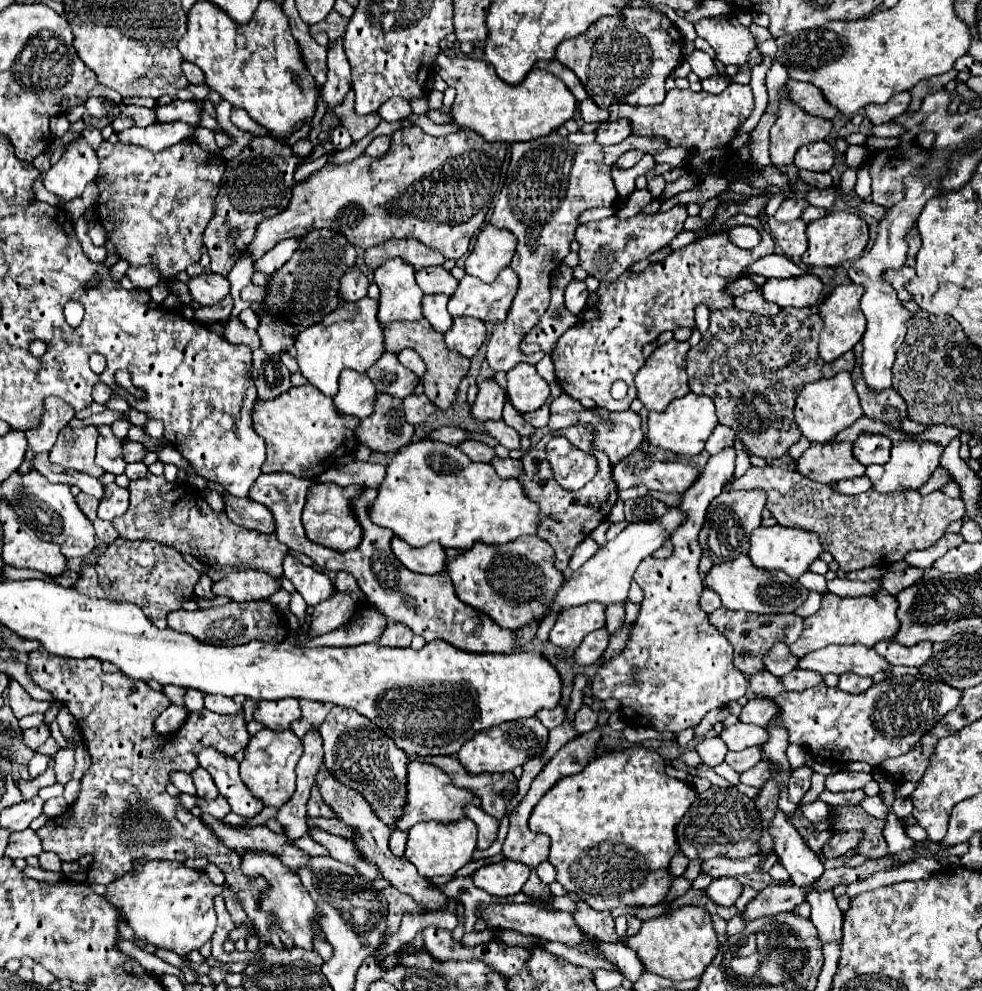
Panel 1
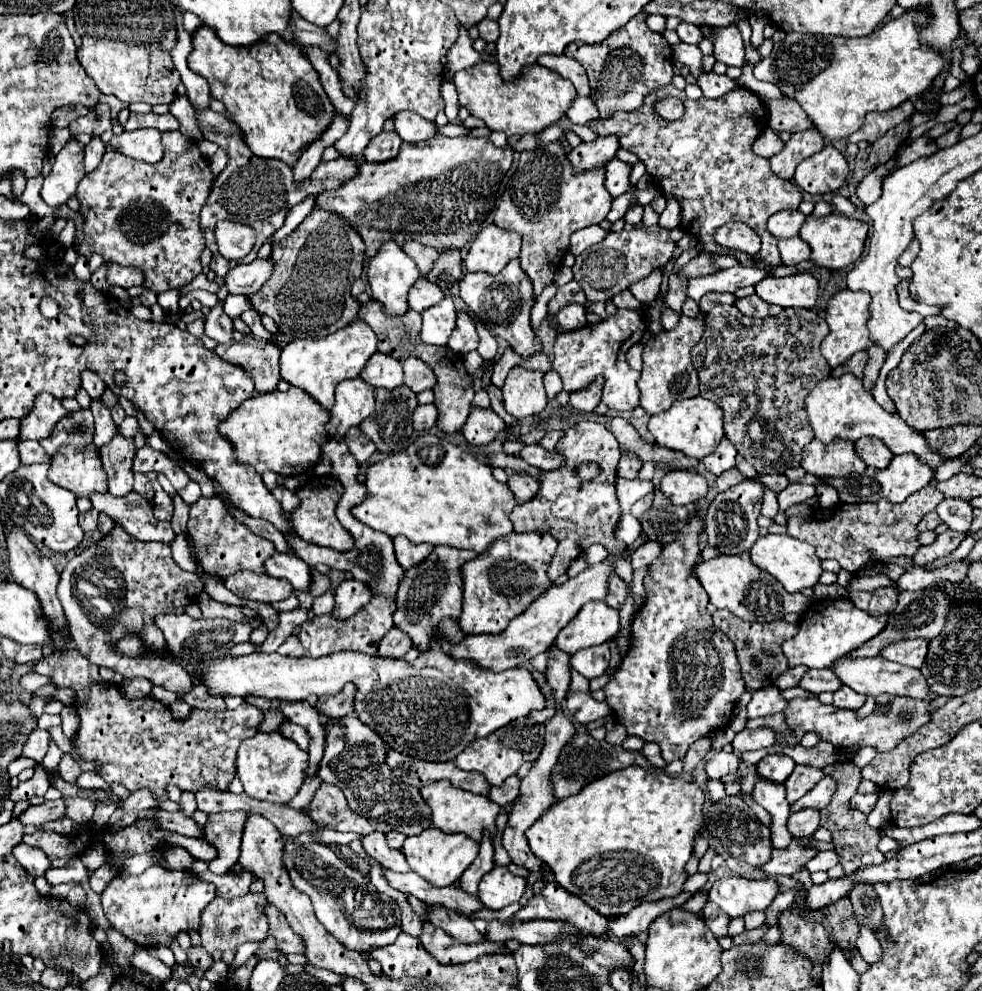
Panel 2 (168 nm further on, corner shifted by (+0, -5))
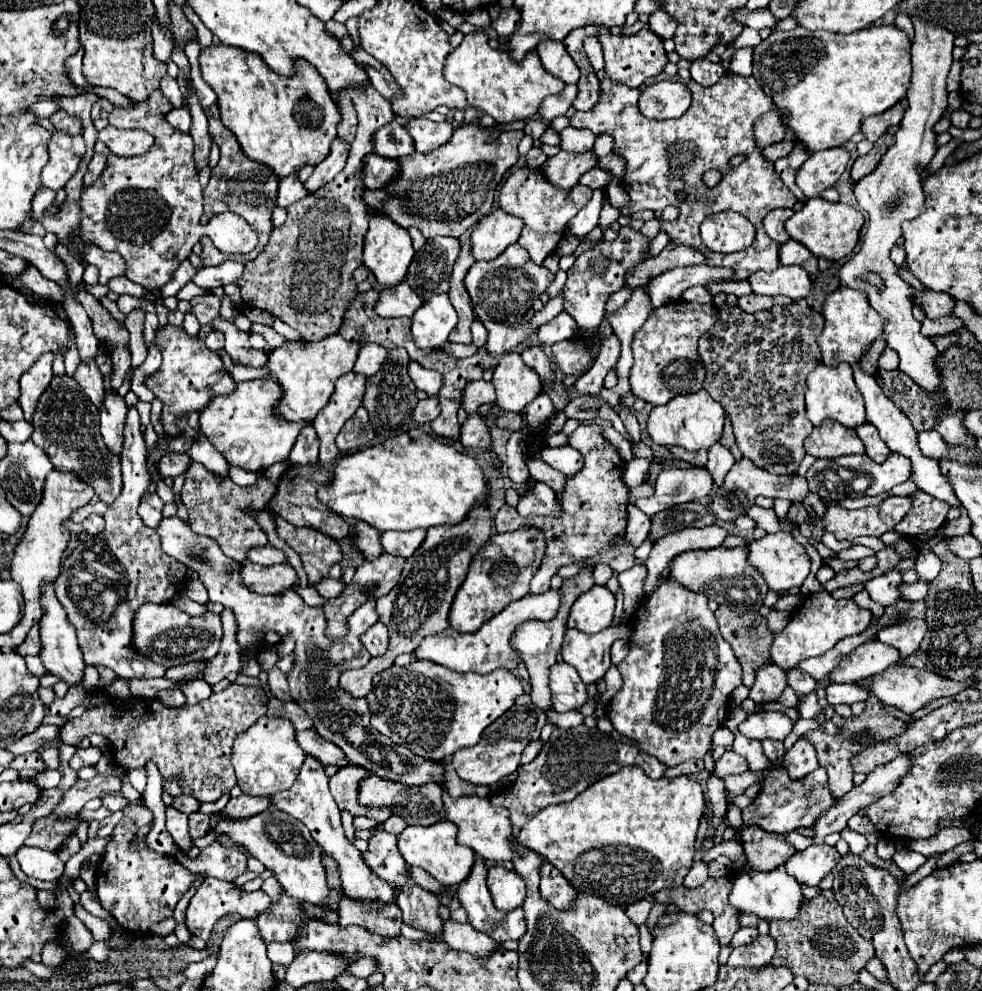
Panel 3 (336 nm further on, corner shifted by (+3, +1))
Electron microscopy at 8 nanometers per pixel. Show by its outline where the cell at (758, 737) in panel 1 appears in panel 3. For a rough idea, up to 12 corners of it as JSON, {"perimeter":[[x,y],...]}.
{"perimeter":[[762,711],[738,725],[744,737],[784,741],[794,723]]}

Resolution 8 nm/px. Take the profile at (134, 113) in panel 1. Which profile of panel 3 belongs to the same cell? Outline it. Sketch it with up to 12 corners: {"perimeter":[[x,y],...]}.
{"perimeter":[[186,107],[172,109],[164,117],[178,131],[188,133],[190,113]]}

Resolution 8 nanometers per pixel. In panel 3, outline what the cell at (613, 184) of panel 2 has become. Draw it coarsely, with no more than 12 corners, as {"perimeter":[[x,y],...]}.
{"perimeter":[[594,167],[582,175],[580,183],[592,189],[606,189],[610,173]]}

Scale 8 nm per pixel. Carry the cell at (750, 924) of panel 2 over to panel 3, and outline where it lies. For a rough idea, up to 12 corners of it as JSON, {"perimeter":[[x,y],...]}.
{"perimeter":[[742,927],[736,931],[732,945],[750,943],[758,937],[758,927]]}

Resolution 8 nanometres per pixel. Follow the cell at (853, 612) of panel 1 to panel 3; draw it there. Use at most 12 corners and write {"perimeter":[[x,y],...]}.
{"perimeter":[[812,593],[774,635],[772,663],[788,671],[862,633],[872,611]]}

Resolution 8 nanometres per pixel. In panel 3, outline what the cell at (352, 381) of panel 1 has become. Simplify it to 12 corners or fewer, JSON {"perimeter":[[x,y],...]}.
{"perimeter":[[346,373],[312,421],[320,463],[340,457],[334,439],[362,405],[366,377]]}

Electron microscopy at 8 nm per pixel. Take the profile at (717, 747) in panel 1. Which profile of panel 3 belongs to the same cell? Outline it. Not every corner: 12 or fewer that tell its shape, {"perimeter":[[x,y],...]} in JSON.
{"perimeter":[[734,751],[714,763],[714,775],[740,775],[746,771],[746,759]]}

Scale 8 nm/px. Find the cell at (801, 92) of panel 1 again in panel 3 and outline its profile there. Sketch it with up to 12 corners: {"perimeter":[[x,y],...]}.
{"perimeter":[[776,109],[754,123],[758,147],[782,141],[782,117]]}

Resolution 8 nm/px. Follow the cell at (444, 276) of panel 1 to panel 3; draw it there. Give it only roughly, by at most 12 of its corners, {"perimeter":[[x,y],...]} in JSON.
{"perimeter":[[406,281],[380,291],[382,317],[412,317],[424,299]]}

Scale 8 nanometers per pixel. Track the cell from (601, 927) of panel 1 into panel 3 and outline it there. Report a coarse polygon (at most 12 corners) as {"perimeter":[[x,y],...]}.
{"perimeter":[[544,861],[540,897],[560,911],[576,907],[578,891]]}

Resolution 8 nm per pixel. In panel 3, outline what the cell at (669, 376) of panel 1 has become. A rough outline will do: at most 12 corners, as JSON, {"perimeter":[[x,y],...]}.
{"perimeter":[[674,301],[632,341],[632,393],[700,391],[696,343],[716,307]]}

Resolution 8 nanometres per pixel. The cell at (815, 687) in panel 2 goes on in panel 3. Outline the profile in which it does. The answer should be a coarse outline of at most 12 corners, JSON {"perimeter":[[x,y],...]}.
{"perimeter":[[876,639],[856,647],[830,683],[858,683],[900,659]]}

